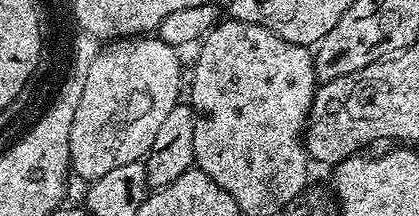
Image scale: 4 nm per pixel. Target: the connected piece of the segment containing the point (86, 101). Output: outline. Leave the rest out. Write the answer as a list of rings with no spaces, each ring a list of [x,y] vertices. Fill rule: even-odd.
[[[135,36],[133,38],[120,38],[103,45],[98,51],[96,60],[92,60],[88,67],[88,80],[84,80],[84,93],[80,96],[80,105],[76,108],[76,116],[72,119],[72,136],[68,136],[68,148],[70,149],[70,169],[73,177],[83,178],[83,183],[89,184],[95,182],[100,176],[105,176],[107,172],[112,172],[120,164],[129,162],[140,162],[145,159],[146,154],[152,148],[152,140],[156,140],[156,132],[160,129],[162,122],[167,118],[168,112],[179,105],[178,89],[183,89],[184,78],[182,74],[182,62],[178,59],[179,51],[170,46],[164,39],[157,36]]]

